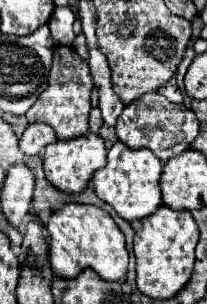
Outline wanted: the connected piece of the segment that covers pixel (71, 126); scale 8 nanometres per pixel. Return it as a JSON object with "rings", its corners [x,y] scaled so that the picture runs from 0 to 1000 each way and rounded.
{"rings":[[[285,151],[256,171],[256,224],[237,237],[237,283],[188,316],[188,329],[121,368],[140,401],[246,408],[285,461],[343,461],[401,447],[430,428],[430,368],[440,368],[440,296],[459,270],[430,237],[430,211],[343,158]]]}

